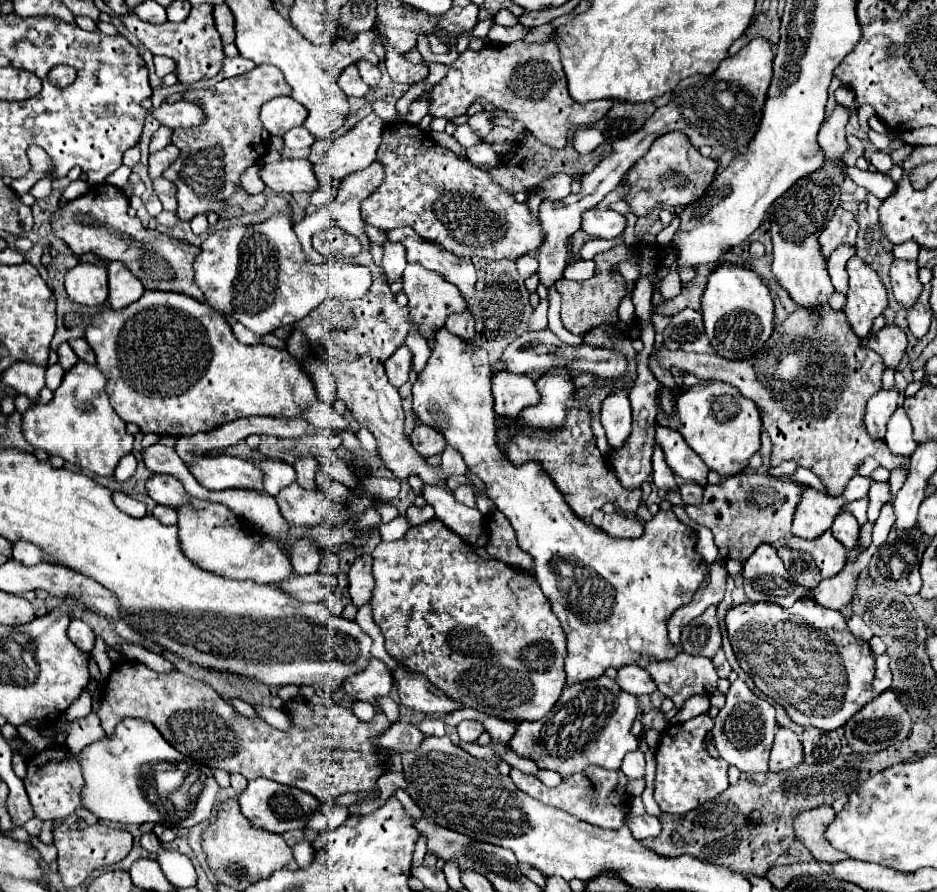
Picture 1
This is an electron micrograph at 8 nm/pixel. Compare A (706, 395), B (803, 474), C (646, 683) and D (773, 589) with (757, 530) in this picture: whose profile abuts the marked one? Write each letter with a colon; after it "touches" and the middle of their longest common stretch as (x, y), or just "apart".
A: touches (734, 474)
B: touches (798, 480)
C: apart
D: touches (756, 549)

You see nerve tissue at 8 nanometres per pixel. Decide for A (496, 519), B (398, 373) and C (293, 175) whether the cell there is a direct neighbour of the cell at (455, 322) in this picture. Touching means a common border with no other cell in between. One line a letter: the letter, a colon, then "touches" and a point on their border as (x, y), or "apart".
A: apart
B: apart
C: apart

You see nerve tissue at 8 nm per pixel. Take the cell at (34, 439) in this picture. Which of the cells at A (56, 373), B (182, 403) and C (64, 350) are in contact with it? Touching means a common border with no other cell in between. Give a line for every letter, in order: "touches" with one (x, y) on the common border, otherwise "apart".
A: touches (61, 381)
B: touches (108, 396)
C: touches (72, 366)

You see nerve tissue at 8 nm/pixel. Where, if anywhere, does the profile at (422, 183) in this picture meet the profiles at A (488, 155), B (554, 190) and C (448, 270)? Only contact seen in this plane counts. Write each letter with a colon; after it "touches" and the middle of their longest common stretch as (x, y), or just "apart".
A: touches (472, 162)
B: touches (531, 210)
C: touches (430, 241)

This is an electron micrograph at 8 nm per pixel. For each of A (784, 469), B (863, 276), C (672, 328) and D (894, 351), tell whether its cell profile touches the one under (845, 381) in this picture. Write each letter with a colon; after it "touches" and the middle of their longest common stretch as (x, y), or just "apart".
A: touches (785, 461)
B: touches (849, 325)
C: touches (685, 351)
D: touches (874, 351)

